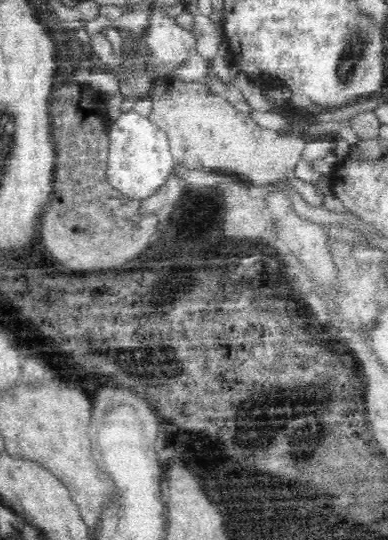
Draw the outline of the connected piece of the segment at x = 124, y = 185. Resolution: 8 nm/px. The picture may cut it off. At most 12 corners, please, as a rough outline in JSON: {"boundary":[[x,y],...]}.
{"boundary":[[134,110],[110,124],[104,174],[145,201],[169,183],[167,135]]}

